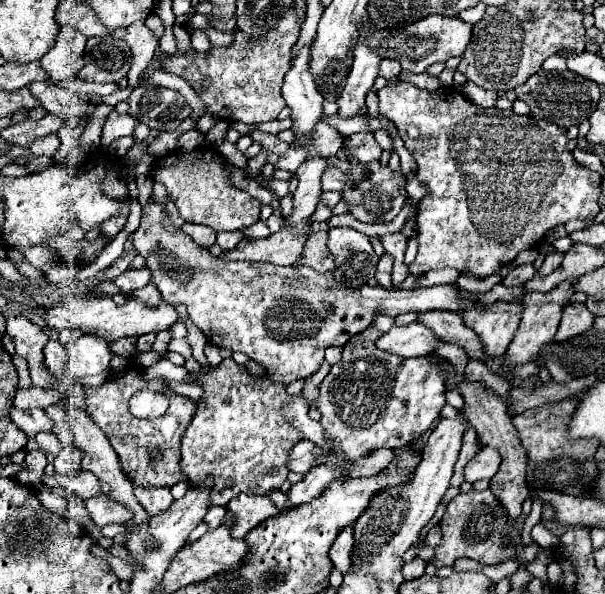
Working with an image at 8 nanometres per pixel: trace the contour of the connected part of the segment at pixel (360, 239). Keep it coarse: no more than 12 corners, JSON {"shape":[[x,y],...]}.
{"shape":[[330,228],[334,280],[364,286],[376,274],[370,238]]}

